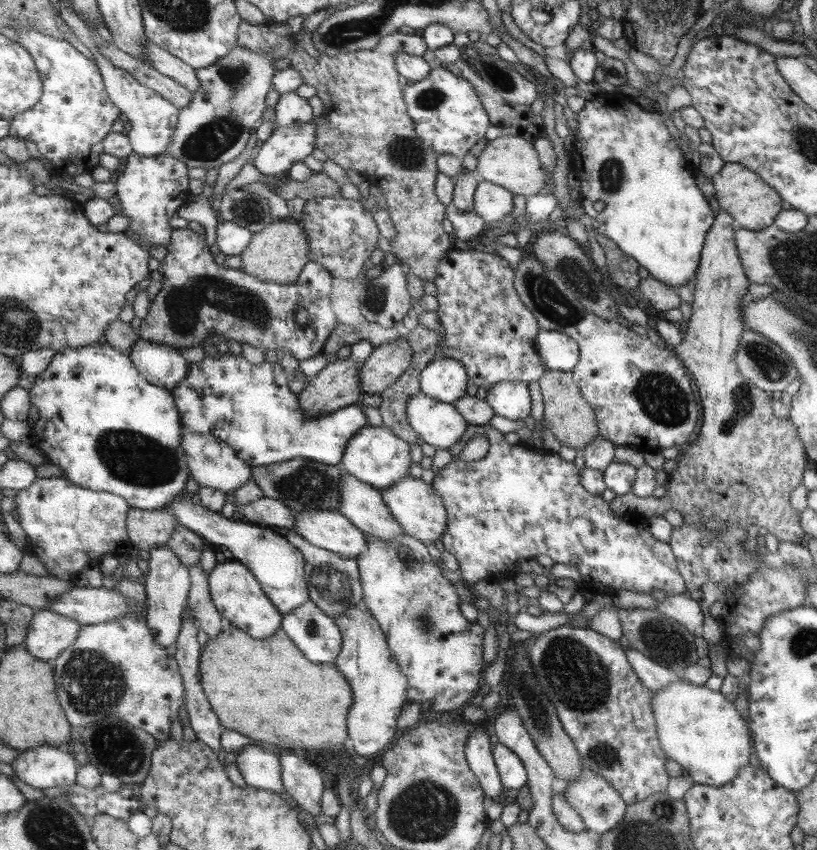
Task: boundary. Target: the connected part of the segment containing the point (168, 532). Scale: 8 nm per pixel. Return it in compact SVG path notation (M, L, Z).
M131 507L128 512L128 533L138 550L150 552L167 546L179 526L177 517L169 510Z

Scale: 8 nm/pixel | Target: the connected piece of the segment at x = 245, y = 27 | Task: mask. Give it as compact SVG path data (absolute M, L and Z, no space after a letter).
M242 21L239 27L238 41L236 46L246 48L247 50L256 52L257 54L270 54L272 58L288 58L290 60L289 67L294 68L299 73L302 84L307 84L307 86L313 86L313 88L315 88L315 96L322 102L324 108L321 116L319 116L322 117L322 122L324 123L317 122L317 119L319 118L314 119L315 148L323 152L327 159L332 160L344 171L354 170L355 172L364 172L370 185L377 187L381 191L381 195L385 199L387 205L386 212L390 217L393 224L393 230L395 230L396 233L396 235L393 237L393 241L389 241L389 244L391 245L390 253L392 253L399 262L405 264L417 278L420 278L423 282L431 281L436 274L437 264L440 263L441 258L445 257L445 250L451 246L449 236L447 236L447 234L443 232L443 228L441 228L441 220L443 220L443 216L445 216L444 204L441 204L439 198L436 197L435 184L437 175L439 174L439 170L436 168L437 154L428 144L425 144L424 141L417 136L412 119L410 116L407 116L408 112L405 112L405 104L403 104L404 94L401 94L401 88L399 88L399 84L397 84L397 72L395 72L396 64L394 60L394 56L396 56L398 52L404 52L405 54L409 54L411 56L422 57L423 52L427 50L427 47L421 35L414 35L411 32L403 34L395 31L394 33L382 36L378 39L379 42L377 42L372 49L355 50L355 52L343 52L336 55L327 55L325 52L319 52L317 58L313 58L309 56L309 54L305 53L300 45L297 45L296 47L293 46L292 35L280 35L279 33L273 32L273 29L267 25L267 23L253 25L247 23L246 21Z

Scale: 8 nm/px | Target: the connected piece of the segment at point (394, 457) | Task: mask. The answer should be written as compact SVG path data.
M366 425L357 431L348 446L345 447L343 459L340 461L342 470L347 471L351 476L361 482L372 486L374 489L385 489L398 482L402 478L409 476L409 444L407 441L393 436L392 430L387 430L383 426Z

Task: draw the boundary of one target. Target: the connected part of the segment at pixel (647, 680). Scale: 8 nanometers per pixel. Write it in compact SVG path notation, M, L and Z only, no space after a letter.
M629 646L625 649L625 657L628 658L629 667L631 667L633 673L637 674L637 679L640 680L641 685L653 692L659 692L667 684L681 678L681 674L677 671L671 671L656 664L653 660L647 658L645 654Z

